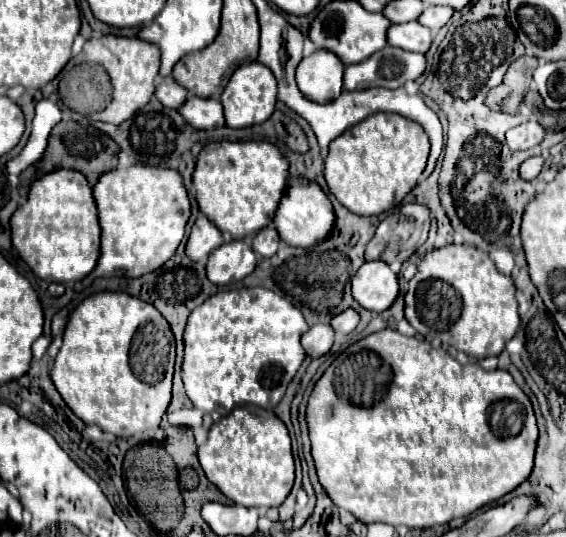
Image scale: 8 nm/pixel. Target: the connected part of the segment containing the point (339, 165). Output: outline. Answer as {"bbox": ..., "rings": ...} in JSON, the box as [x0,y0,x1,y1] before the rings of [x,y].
{"bbox":[325,114,429,216],"rings":[[[373,114],[329,144],[325,180],[331,194],[353,214],[373,216],[395,208],[417,184],[429,156],[429,136],[401,114]]]}

